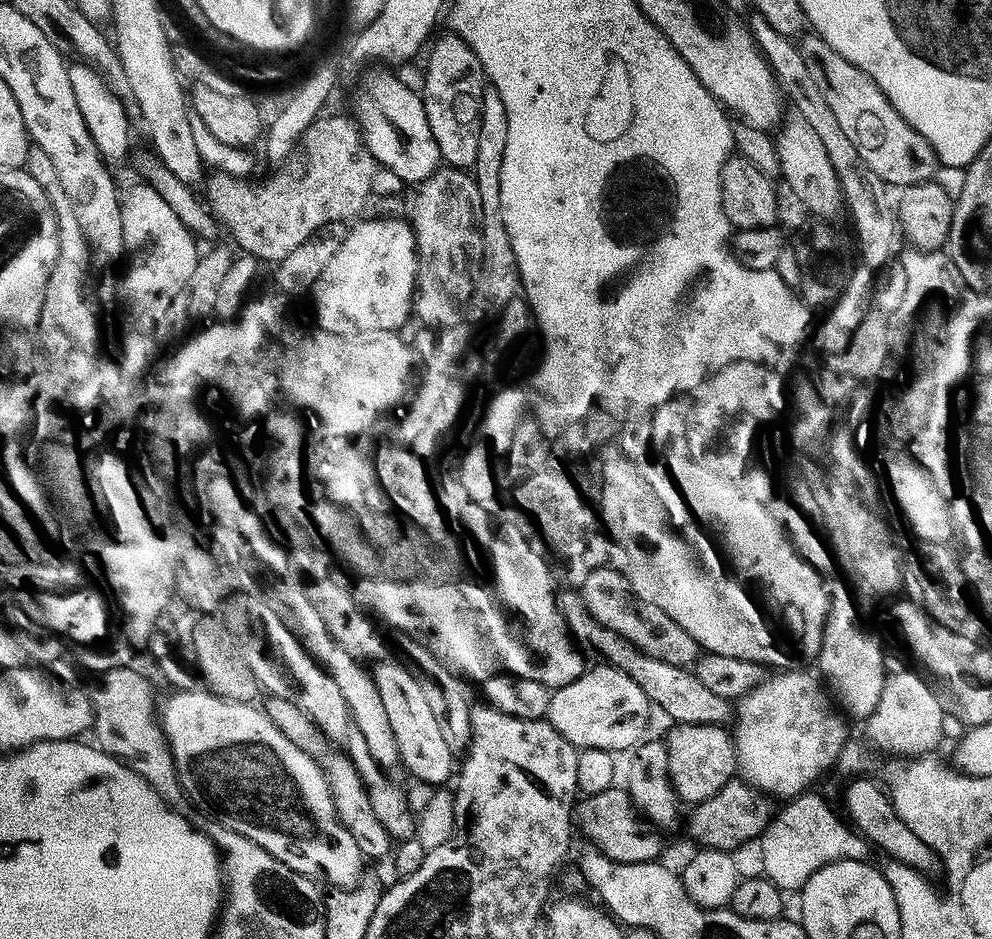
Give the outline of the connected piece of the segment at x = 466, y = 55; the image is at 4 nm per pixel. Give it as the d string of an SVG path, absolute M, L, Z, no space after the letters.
M455 34L447 35L437 35L431 41L432 49L431 44L427 49L422 99L426 122L430 122L430 134L434 134L434 142L438 142L441 161L445 165L468 170L478 158L480 99L486 87L486 77L468 43Z

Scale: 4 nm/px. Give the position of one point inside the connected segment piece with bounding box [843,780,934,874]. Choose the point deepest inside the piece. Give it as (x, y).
(873, 816)

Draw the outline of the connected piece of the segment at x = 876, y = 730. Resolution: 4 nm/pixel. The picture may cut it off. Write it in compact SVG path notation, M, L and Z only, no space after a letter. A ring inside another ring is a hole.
M902 670L889 673L875 711L865 720L863 728L867 743L898 758L915 758L937 751L944 734L946 713L936 698L931 685L921 673ZM871 743L871 744L870 744Z

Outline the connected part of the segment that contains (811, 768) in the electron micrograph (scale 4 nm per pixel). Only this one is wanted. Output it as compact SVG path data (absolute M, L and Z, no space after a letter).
M780 670L769 675L758 687L740 697L734 704L736 725L730 731L730 739L734 745L735 767L744 783L752 785L765 797L777 796L782 800L780 802L805 795L811 789L808 787L835 760L837 763L841 759L844 743L850 738L850 732L844 725L845 717L834 707L821 681L815 675L812 677L810 673L800 671L804 670Z

